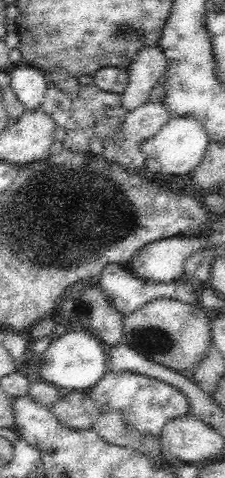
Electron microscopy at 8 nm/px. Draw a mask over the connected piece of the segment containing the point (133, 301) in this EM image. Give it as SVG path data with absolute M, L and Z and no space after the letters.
M107 264L97 283L107 291L115 309L123 316L134 313L146 302L158 298L181 300L181 284L177 282L157 284L144 278L137 278L127 265Z

